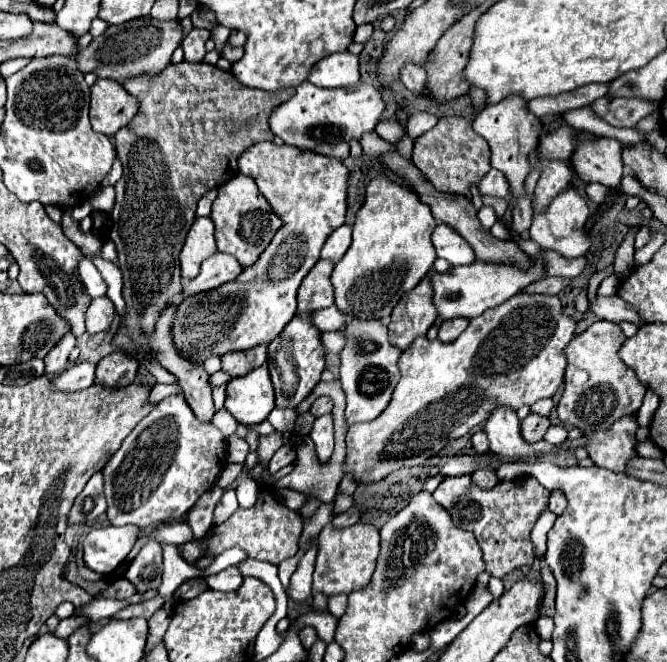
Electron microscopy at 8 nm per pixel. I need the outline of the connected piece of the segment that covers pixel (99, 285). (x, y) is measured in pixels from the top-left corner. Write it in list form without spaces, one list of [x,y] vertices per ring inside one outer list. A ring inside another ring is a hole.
[[[85,257],[79,261],[79,275],[91,297],[103,297],[107,293],[107,285],[105,285],[103,277],[99,275],[97,267]]]

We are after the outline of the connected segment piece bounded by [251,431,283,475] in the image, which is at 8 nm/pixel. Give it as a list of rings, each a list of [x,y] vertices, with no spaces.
[[[275,431],[269,435],[261,435],[259,438],[259,447],[256,450],[259,457],[259,464],[251,472],[254,475],[262,473],[264,466],[268,465],[274,453],[282,445],[282,435],[279,432]]]

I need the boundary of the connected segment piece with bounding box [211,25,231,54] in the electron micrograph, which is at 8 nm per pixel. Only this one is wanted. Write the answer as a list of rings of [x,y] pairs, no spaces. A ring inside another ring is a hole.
[[[218,25],[211,31],[211,36],[214,39],[215,42],[215,50],[221,54],[221,50],[223,48],[223,44],[226,43],[226,41],[229,38],[229,35],[231,33],[230,29],[227,29],[227,27]]]

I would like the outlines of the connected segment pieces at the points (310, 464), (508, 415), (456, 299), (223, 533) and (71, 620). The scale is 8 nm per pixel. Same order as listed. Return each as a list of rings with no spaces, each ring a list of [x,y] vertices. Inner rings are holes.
[[[339,379],[331,382],[319,383],[311,395],[302,401],[297,407],[296,413],[301,415],[309,411],[313,401],[322,395],[327,395],[333,399],[335,407],[333,407],[333,417],[335,417],[335,451],[333,451],[333,457],[327,461],[327,463],[319,463],[319,457],[315,453],[315,443],[305,437],[305,435],[299,435],[297,441],[295,441],[295,451],[297,451],[297,465],[293,469],[293,473],[282,477],[275,483],[275,487],[295,489],[299,493],[305,493],[305,495],[313,495],[313,497],[319,497],[321,501],[333,501],[333,493],[337,493],[337,487],[339,487],[339,481],[343,479],[343,461],[345,461],[345,431],[347,431],[347,425],[345,425],[345,417],[343,417],[343,411],[345,411],[345,393],[341,389],[341,383]]]
[[[495,407],[485,421],[483,431],[489,437],[489,451],[501,455],[505,461],[525,459],[555,449],[555,445],[547,443],[545,439],[533,445],[523,441],[519,433],[519,417],[515,411],[511,411],[511,407]]]
[[[531,259],[533,267],[531,271],[519,271],[515,265],[503,265],[503,263],[483,263],[475,261],[473,265],[461,265],[461,267],[451,267],[445,273],[433,271],[431,285],[433,285],[433,303],[443,321],[455,319],[455,317],[465,317],[465,319],[475,319],[483,311],[507,301],[521,289],[525,289],[529,283],[545,277],[545,269],[539,259]]]
[[[263,485],[257,493],[257,501],[253,507],[249,507],[249,509],[239,507],[225,523],[213,525],[211,531],[201,539],[201,543],[205,543],[205,547],[207,547],[205,555],[219,555],[225,549],[239,547],[253,559],[279,565],[281,561],[285,561],[297,553],[297,541],[299,541],[301,529],[303,529],[301,515],[297,511],[287,509],[279,501],[275,487]]]
[[[67,617],[67,619],[59,621],[59,625],[55,629],[55,635],[65,639],[65,637],[69,637],[75,631],[75,627],[81,627],[85,621],[89,621],[89,619],[87,617]]]

